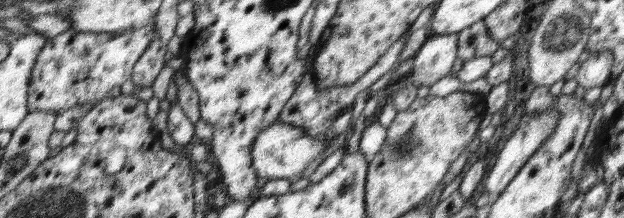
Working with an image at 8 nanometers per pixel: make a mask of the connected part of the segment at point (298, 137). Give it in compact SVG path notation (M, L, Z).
M277 121L259 132L251 148L252 168L262 180L291 178L317 159L327 149L327 138L333 138L329 133L323 137L311 137L302 127Z

